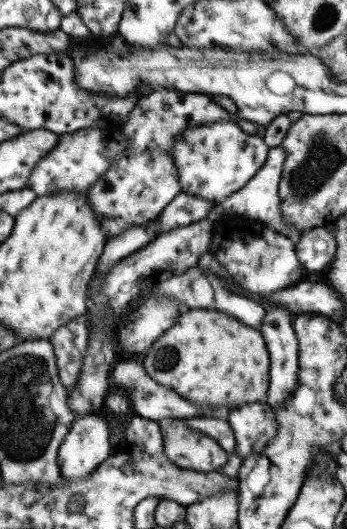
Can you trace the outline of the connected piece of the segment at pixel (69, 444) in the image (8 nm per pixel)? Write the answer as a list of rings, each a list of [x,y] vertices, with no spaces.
[[[90,412],[88,415],[76,416],[70,431],[64,437],[64,441],[58,449],[58,466],[61,476],[74,481],[80,481],[90,475],[94,469],[98,468],[110,455],[112,445],[110,445],[110,426],[106,423],[104,416],[98,412]]]

